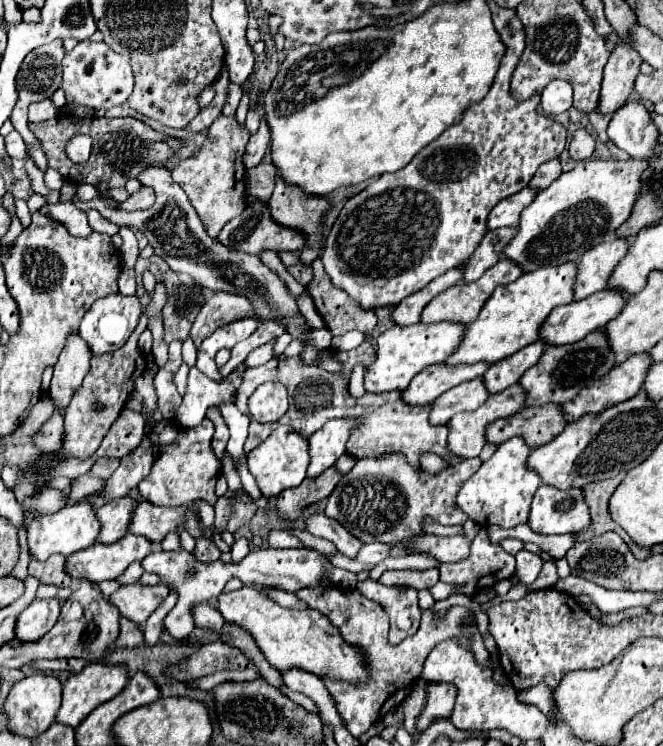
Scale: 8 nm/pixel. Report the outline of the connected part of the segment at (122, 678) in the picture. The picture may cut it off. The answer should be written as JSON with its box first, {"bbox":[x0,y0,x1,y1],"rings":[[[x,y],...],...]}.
{"bbox":[57,662,129,728],"rings":[[[91,662],[89,666],[85,666],[79,674],[73,674],[65,684],[63,684],[63,704],[61,710],[57,714],[57,722],[67,724],[77,728],[87,716],[89,712],[93,712],[99,704],[115,698],[127,684],[129,674],[127,674],[127,666],[123,664],[103,664],[103,662]]]}

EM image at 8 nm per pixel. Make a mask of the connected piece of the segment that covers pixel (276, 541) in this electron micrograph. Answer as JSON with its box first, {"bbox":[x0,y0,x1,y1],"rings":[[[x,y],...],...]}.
{"bbox":[265,530,303,548],"rings":[[[269,530],[265,542],[269,548],[299,548],[299,546],[303,546],[297,538],[293,538],[285,530]]]}

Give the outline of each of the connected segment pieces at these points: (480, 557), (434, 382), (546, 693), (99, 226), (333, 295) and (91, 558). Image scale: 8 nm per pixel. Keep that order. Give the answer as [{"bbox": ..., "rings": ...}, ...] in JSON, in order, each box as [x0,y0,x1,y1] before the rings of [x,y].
[{"bbox":[441,528,515,596],"rings":[[[481,528],[471,542],[471,554],[463,562],[441,564],[441,580],[459,584],[467,596],[493,586],[501,578],[515,574],[515,556],[507,554],[499,544],[491,544],[487,532]]]},{"bbox":[403,362,491,404],"rings":[[[479,362],[475,366],[467,366],[467,364],[455,364],[455,366],[431,364],[411,380],[407,390],[403,390],[403,400],[409,402],[409,404],[433,402],[445,390],[449,390],[449,388],[465,382],[465,380],[473,380],[477,376],[483,376],[489,366],[491,366],[489,362]]]},{"bbox":[517,684,553,714],"rings":[[[537,684],[535,688],[530,688],[527,692],[518,693],[517,699],[539,706],[539,710],[543,710],[543,714],[549,714],[553,710],[553,692],[545,684]]]},{"bbox":[87,208,119,236],"rings":[[[93,208],[87,210],[87,218],[89,218],[89,224],[95,228],[95,232],[103,232],[103,234],[113,236],[113,234],[117,234],[117,230],[119,230],[117,224],[105,220],[105,218],[103,218],[97,210],[93,210]]]},{"bbox":[307,258,377,336],"rings":[[[317,258],[313,264],[313,280],[307,286],[307,292],[311,294],[319,314],[323,316],[327,328],[333,336],[341,336],[349,330],[359,330],[363,334],[369,334],[375,324],[377,316],[373,310],[359,310],[355,306],[355,300],[343,294],[343,290],[335,288],[331,280],[327,278],[321,260]]]},{"bbox":[67,534,153,584],"rings":[[[127,534],[115,544],[95,542],[95,546],[67,556],[67,572],[73,578],[87,578],[99,584],[121,576],[131,562],[141,562],[151,552],[153,542],[149,538]]]}]

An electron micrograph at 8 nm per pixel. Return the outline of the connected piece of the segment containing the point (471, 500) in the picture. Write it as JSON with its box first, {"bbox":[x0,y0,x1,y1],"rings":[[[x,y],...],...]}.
{"bbox":[457,436,541,528],"rings":[[[515,436],[499,444],[497,452],[487,462],[483,462],[481,468],[459,490],[457,494],[459,508],[467,512],[469,518],[475,520],[479,526],[497,524],[501,528],[515,528],[519,524],[525,524],[529,518],[531,498],[541,484],[539,474],[527,466],[529,454],[531,448],[521,436]]]}

